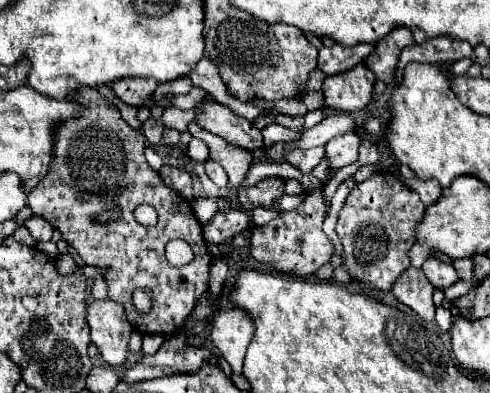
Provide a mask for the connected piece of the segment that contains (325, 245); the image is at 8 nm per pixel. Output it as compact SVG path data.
M310 192L300 208L292 212L282 212L268 224L252 228L252 236L250 236L252 258L290 276L310 276L320 266L328 264L334 254L334 248L330 238L322 232L322 222L328 208L322 196L324 196L322 192Z

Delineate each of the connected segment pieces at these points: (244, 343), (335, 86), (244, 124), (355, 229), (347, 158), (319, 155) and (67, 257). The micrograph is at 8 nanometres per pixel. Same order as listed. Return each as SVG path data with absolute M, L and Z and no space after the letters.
M232 308L218 316L216 326L210 328L210 332L220 354L224 360L228 360L232 372L240 376L244 354L254 334L254 322L248 318L248 314L244 314L244 310Z
M358 64L348 72L328 76L322 86L326 106L348 114L364 110L372 98L374 82L376 76L364 64Z
M206 96L198 108L194 108L196 112L196 124L206 128L212 134L222 136L226 142L236 144L240 148L246 150L256 150L262 148L262 134L256 126L252 126L246 118L236 116L228 106L218 104L216 100L212 100L210 96Z
M376 172L366 182L356 184L336 224L342 242L342 266L350 278L378 290L390 290L396 278L410 266L408 250L414 244L414 230L422 216L424 204L418 194L408 190L404 182L390 172Z
M342 134L340 138L332 138L332 142L326 144L326 156L330 158L330 166L334 170L352 164L358 160L358 148L360 138L356 134Z
M323 146L310 148L310 150L290 150L284 152L284 158L288 164L296 166L300 172L312 172L312 168L316 168L320 161L324 158L325 150Z
M65 254L57 258L58 270L63 275L69 275L73 272L75 262L71 254Z

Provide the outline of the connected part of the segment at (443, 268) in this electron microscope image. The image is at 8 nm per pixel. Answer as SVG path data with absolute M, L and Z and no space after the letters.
M430 256L424 262L422 270L424 270L426 278L430 280L430 284L434 288L440 288L440 290L446 290L446 288L450 288L452 284L456 284L460 280L458 274L456 274L456 270L454 270L454 266L446 264L446 262L442 262L442 260L434 258L434 256Z

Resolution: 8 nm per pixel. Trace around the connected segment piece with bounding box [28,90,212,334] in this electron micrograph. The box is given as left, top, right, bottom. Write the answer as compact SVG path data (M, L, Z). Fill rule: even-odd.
M78 90L76 94L72 94L70 100L82 104L84 110L76 118L70 118L68 122L60 122L58 130L54 130L52 166L48 174L36 184L36 190L28 194L28 206L32 208L34 214L46 218L56 230L62 232L62 238L76 250L76 254L84 260L84 264L96 266L102 272L108 284L108 298L120 302L126 308L128 322L136 330L144 334L180 334L184 330L186 318L196 308L196 302L208 290L208 270L212 264L212 256L202 238L202 224L194 216L190 202L186 202L170 186L166 186L160 174L148 166L144 158L144 148L146 148L144 136L122 120L120 110L114 104L110 104L98 90ZM140 204L150 204L158 212L156 226L146 228L136 222L134 210ZM112 208L120 208L120 216L116 220L110 220L108 224L96 224L96 218ZM174 238L186 240L194 252L194 260L180 268L170 266L164 256L164 246ZM136 288L152 290L154 308L150 314L140 316L136 312L132 304L132 292Z

